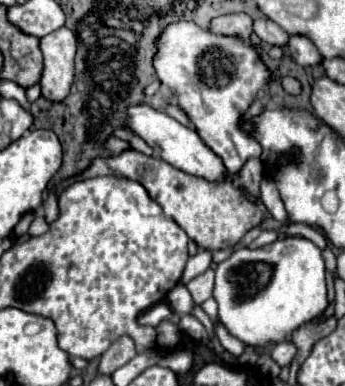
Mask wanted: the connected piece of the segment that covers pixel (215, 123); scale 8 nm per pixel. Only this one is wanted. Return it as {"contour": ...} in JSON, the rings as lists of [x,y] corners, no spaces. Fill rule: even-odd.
{"contour":[[[182,20],[170,24],[170,28],[162,32],[158,40],[158,56],[154,56],[154,68],[160,82],[166,84],[178,106],[196,124],[204,144],[220,156],[226,172],[238,174],[248,158],[260,156],[262,148],[238,128],[242,112],[250,108],[256,92],[272,78],[252,44],[238,36],[206,32],[194,22]]]}

